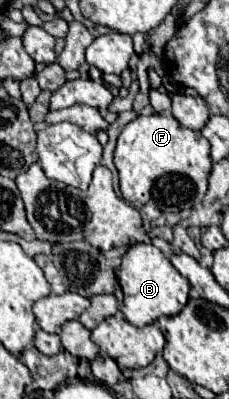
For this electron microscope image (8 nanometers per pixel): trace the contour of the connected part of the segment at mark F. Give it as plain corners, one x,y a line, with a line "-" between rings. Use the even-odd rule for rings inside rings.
171,114
137,116
131,120
119,134
113,162
119,170
123,198
131,204
153,204
163,212
181,212
201,204
213,164
209,142
199,132
181,126

